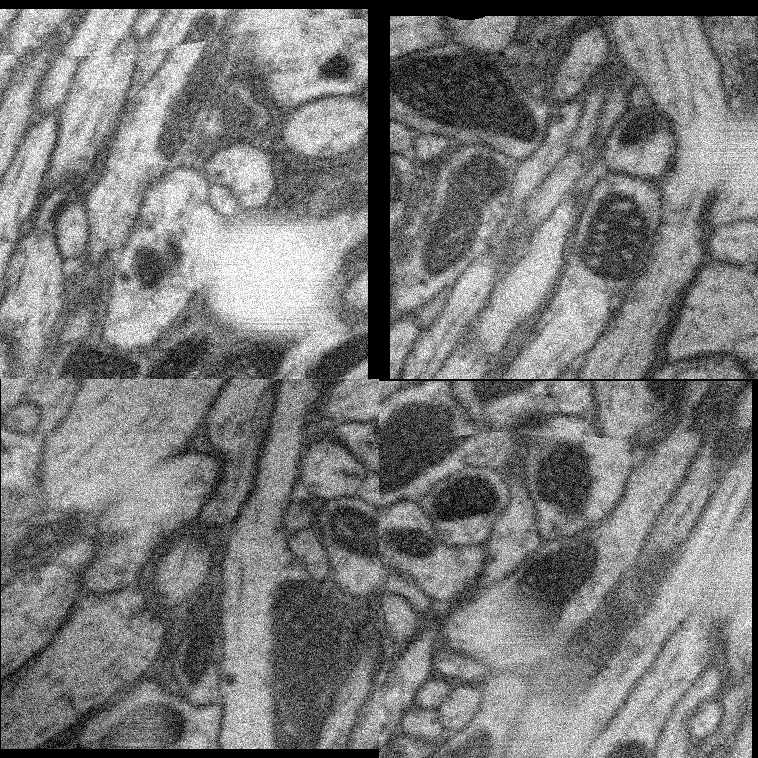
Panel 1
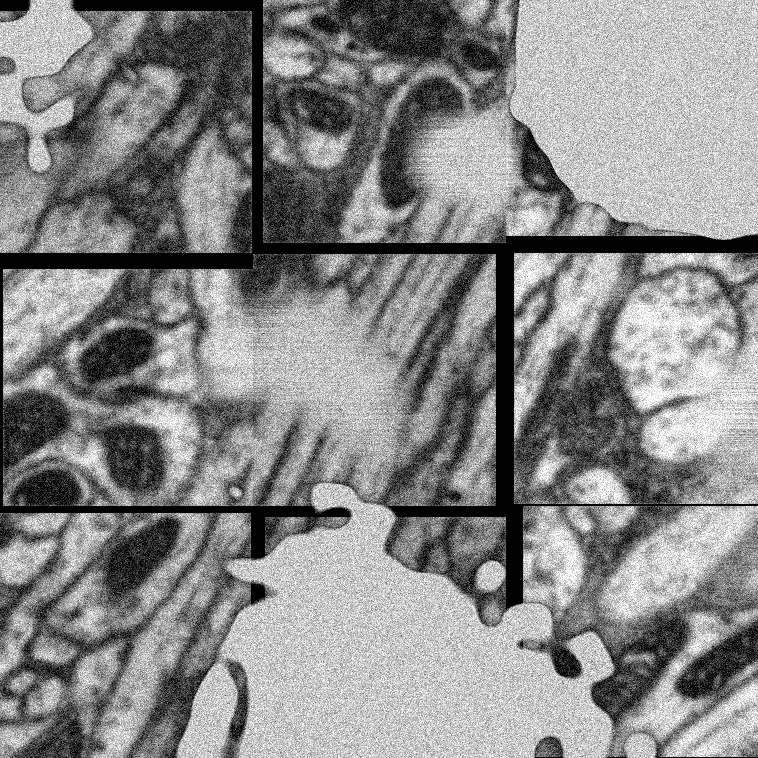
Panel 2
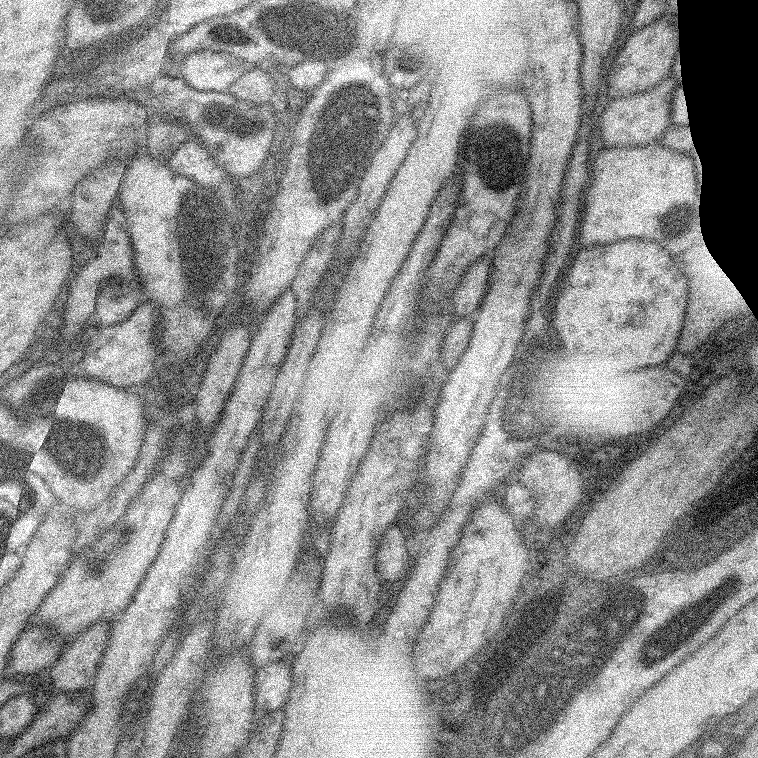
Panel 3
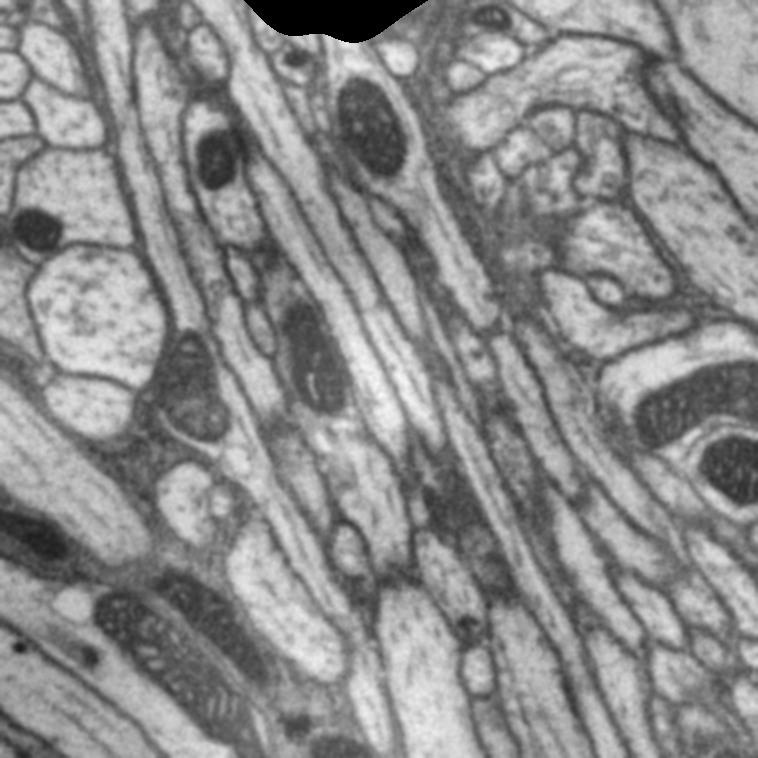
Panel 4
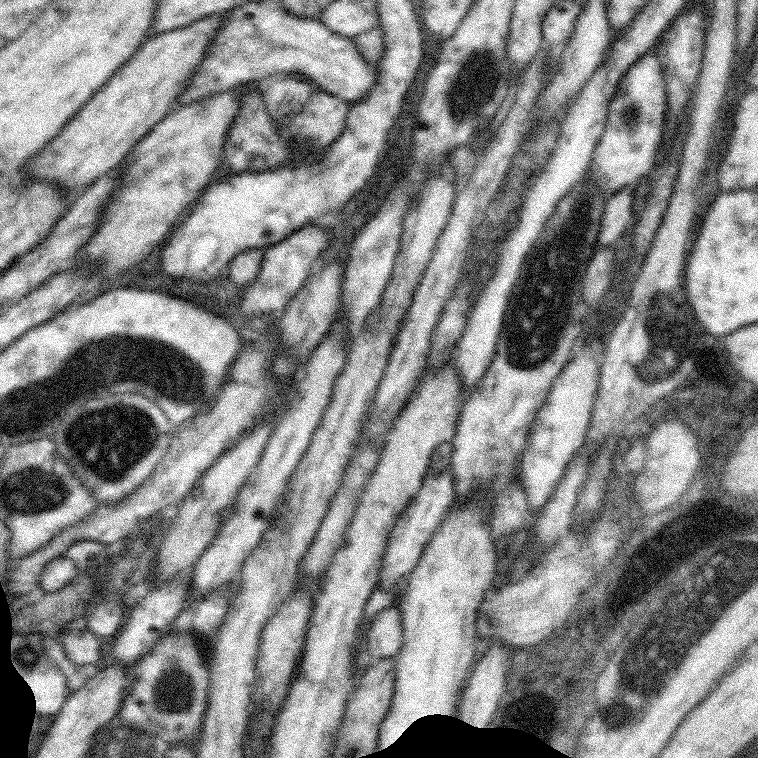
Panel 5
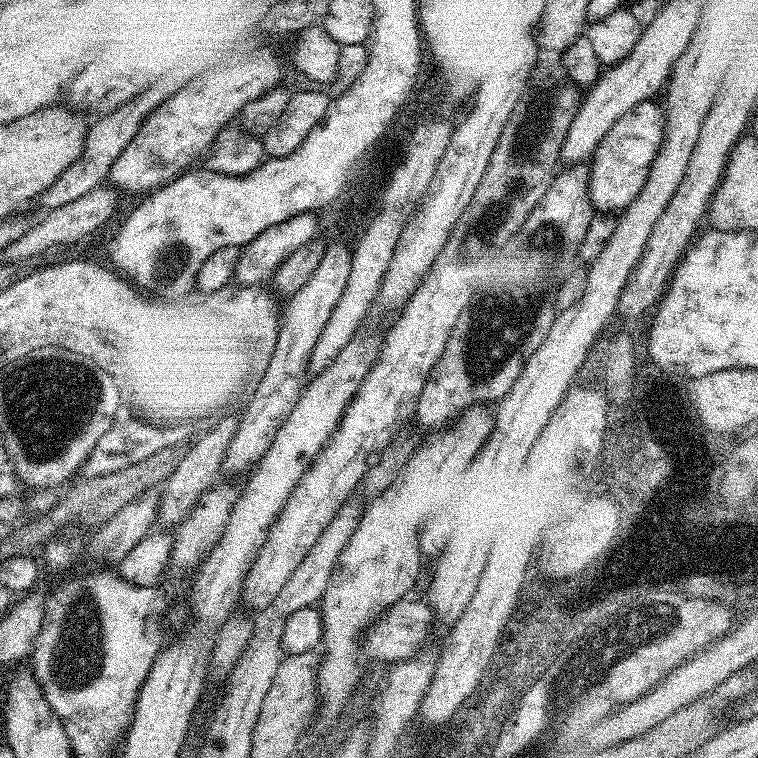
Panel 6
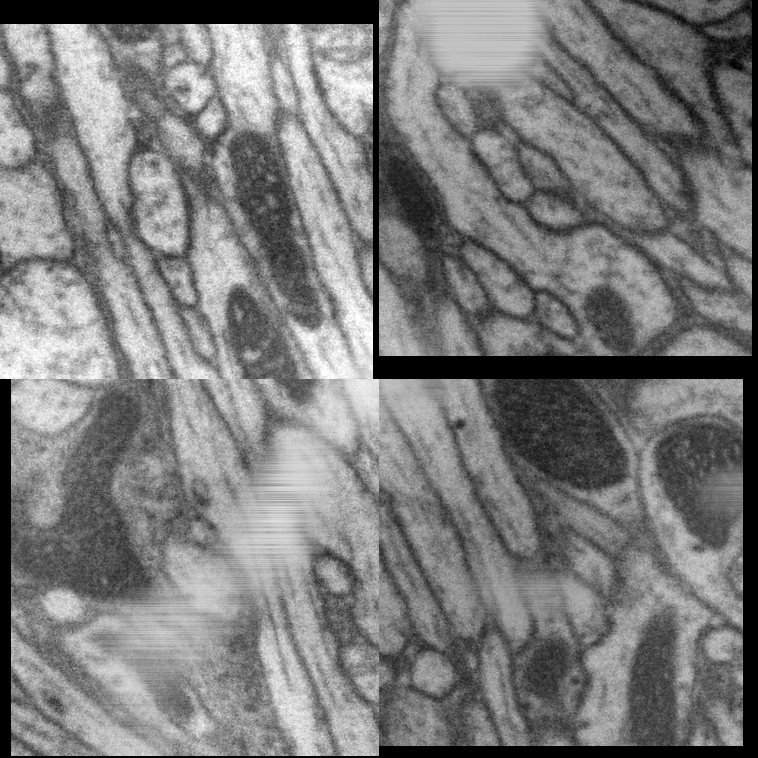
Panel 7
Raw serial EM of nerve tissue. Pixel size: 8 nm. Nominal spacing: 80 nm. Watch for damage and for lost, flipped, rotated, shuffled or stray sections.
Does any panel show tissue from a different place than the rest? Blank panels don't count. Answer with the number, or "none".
none

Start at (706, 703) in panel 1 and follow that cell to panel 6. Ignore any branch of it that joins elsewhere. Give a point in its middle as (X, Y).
(303, 631)

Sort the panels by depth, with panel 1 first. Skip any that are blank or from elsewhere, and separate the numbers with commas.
1, 2, 3, 4, 5, 6, 7

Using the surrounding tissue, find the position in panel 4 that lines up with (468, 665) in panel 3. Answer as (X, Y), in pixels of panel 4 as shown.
(283, 661)

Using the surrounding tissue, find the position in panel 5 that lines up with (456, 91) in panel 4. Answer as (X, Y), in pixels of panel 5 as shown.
(385, 52)

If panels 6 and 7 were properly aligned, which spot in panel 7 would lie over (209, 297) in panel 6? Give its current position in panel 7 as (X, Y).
(566, 342)

